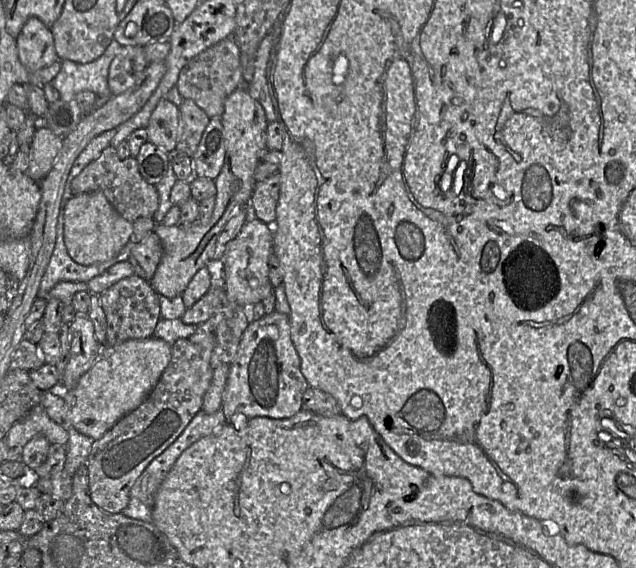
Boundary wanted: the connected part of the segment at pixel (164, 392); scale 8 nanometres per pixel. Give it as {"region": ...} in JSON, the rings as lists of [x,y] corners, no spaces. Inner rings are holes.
{"region":[[[178,339],[171,360],[144,402],[122,417],[102,438],[95,440],[88,455],[89,489],[92,501],[102,510],[118,514],[129,503],[130,490],[149,463],[164,452],[201,410],[212,377],[213,340],[200,344]]]}

